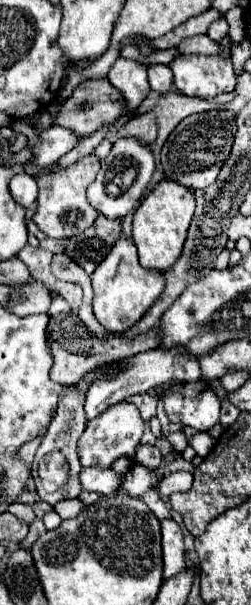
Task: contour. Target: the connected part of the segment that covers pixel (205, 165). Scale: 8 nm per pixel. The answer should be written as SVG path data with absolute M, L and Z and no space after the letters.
M209 110L201 114L191 114L189 118L181 120L161 148L161 164L165 176L193 190L207 188L217 180L219 170L231 152L235 132L235 114L231 110Z

